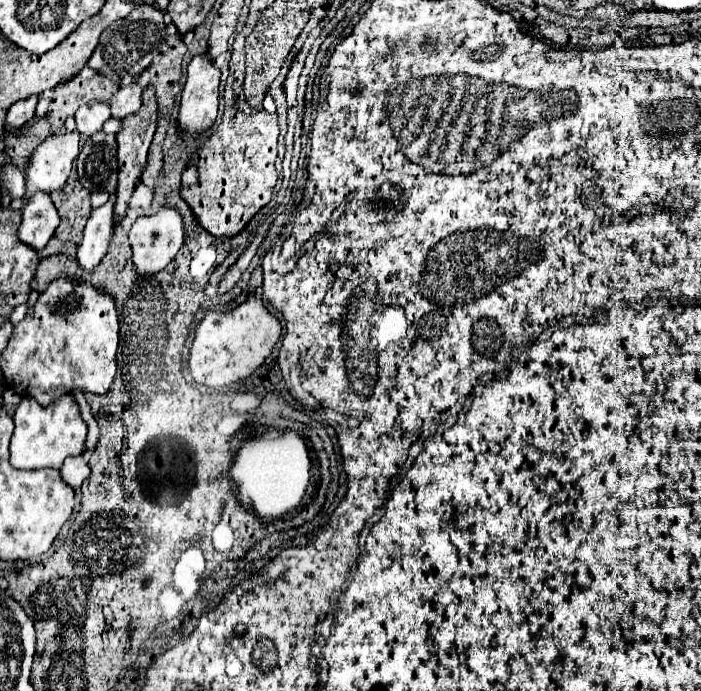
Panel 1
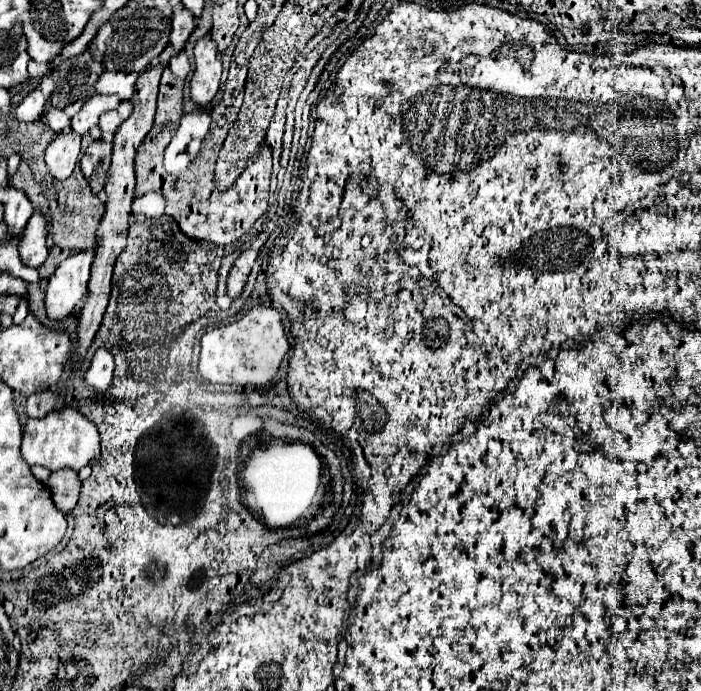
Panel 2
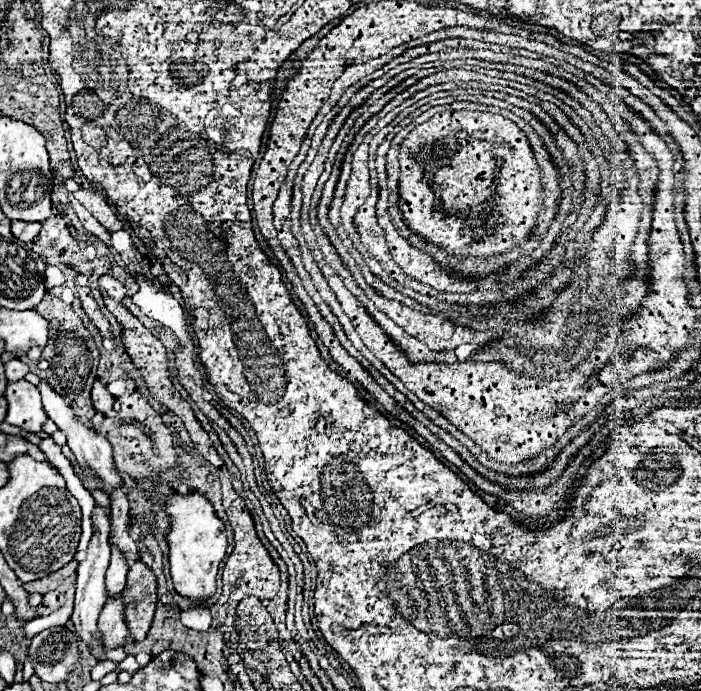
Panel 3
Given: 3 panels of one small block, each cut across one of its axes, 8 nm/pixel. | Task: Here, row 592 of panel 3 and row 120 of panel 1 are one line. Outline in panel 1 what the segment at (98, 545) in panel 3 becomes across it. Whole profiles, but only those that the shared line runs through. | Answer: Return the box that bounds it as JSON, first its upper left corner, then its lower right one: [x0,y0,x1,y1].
[74,102,110,136]

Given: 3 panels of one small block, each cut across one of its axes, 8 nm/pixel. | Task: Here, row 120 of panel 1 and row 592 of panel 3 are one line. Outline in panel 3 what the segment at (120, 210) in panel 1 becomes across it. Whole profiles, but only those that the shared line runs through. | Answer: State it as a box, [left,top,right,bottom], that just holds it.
[122,562,156,640]

